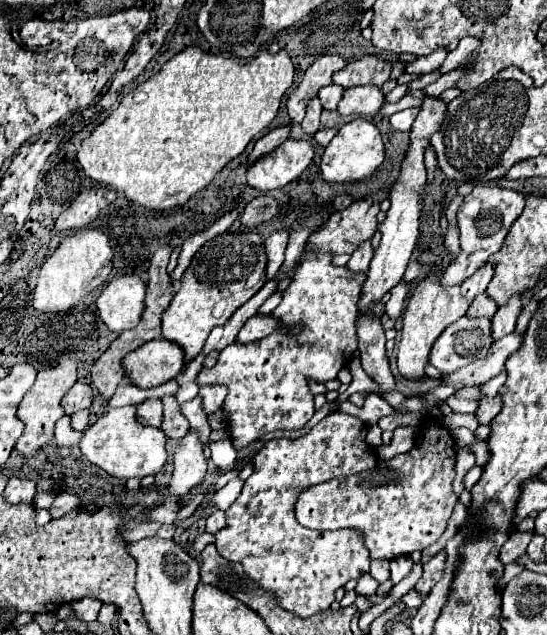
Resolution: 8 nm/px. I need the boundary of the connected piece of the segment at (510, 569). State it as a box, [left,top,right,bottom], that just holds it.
[497,561,524,591]

